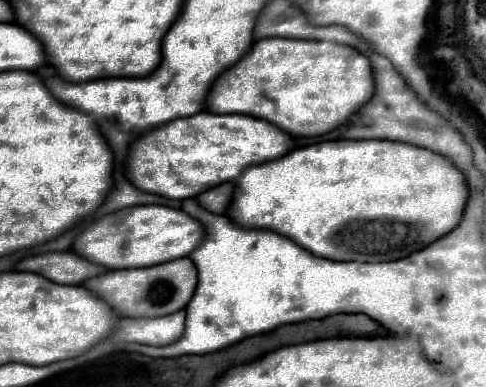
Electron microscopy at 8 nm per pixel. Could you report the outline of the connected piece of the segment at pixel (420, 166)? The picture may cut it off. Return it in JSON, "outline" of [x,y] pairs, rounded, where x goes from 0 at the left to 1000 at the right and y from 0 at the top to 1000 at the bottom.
{"outline":[[[679,362],[679,367],[654,367],[626,382],[613,382],[609,393],[597,393],[593,403],[580,403],[576,413],[560,413],[560,424],[535,424],[527,434],[506,434],[490,465],[486,465],[486,496],[473,532],[469,558],[477,574],[498,579],[502,589],[551,589],[560,599],[576,599],[580,610],[593,610],[597,620],[609,620],[621,641],[634,641],[634,651],[679,667],[679,672],[733,672],[733,677],[802,677],[835,667],[864,641],[889,630],[893,620],[918,610],[930,599],[955,553],[955,537],[963,527],[967,491],[955,444],[918,403],[897,398],[889,388],[835,372],[835,367],[807,367],[807,362]]]}

